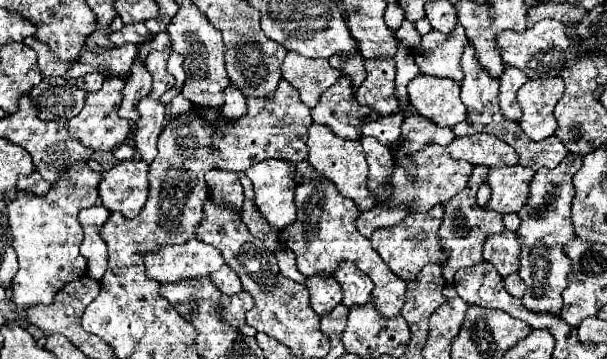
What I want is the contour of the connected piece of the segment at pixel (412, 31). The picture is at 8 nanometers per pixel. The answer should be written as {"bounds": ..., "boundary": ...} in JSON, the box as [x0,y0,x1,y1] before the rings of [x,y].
{"bounds":[396,19,420,49],"boundary":[[[404,19],[402,27],[396,31],[396,39],[400,41],[402,47],[406,47],[406,49],[414,49],[414,47],[420,43],[420,33],[416,31],[416,27],[414,27],[412,21]]]}

